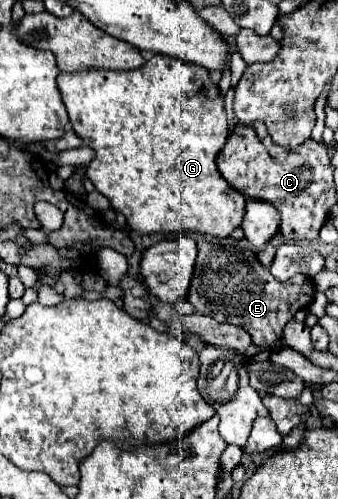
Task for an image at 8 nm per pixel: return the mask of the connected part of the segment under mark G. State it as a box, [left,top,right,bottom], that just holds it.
[57,55,247,237]

